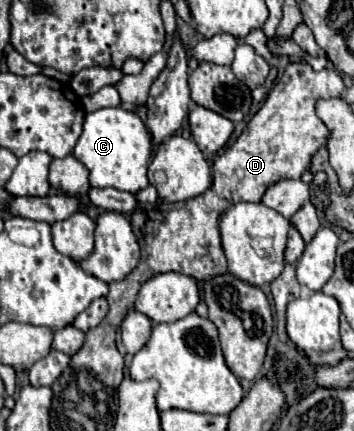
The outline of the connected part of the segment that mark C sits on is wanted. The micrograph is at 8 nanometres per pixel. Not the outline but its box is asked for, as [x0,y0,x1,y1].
[74,106,152,194]

